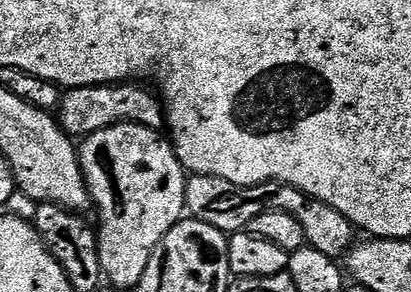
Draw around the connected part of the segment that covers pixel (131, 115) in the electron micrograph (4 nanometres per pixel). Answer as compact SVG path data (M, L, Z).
M112 83L109 86L78 86L68 89L61 97L57 107L57 121L64 131L72 138L84 138L93 132L104 130L121 122L141 123L160 131L165 124L162 103L145 90L141 90L136 83Z

